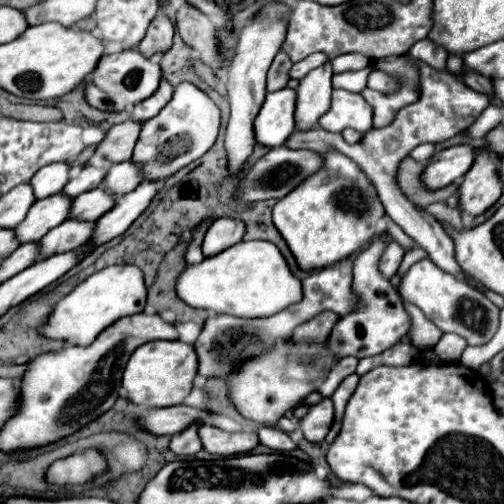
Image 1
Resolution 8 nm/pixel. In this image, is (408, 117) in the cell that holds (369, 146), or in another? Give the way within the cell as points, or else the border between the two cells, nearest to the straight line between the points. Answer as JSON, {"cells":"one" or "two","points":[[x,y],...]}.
{"cells":"one","points":[[389,131]]}

